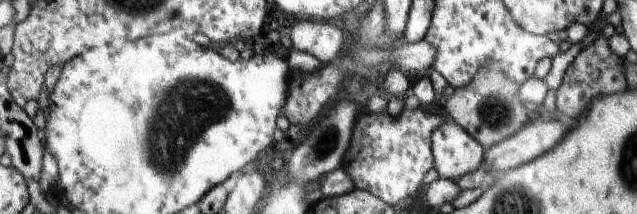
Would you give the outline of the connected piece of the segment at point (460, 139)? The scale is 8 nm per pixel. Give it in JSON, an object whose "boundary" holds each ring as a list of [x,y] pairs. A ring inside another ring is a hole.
{"boundary":[[[451,118],[431,134],[434,168],[439,176],[454,181],[482,162],[484,148]]]}

